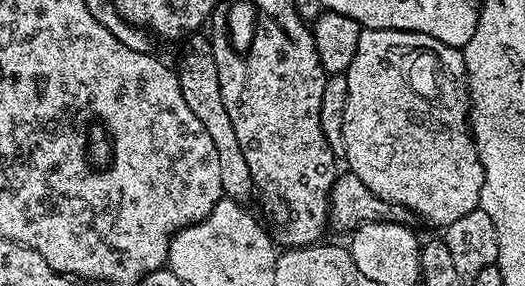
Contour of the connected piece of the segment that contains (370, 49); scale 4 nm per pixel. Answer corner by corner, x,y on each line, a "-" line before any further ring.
363,29
356,56
346,70
348,100
344,108
345,165
360,176
380,200
407,206
419,219
434,226
451,226
460,216
479,209
484,188
484,168
474,147
468,121
470,103
462,51
427,34
411,30

